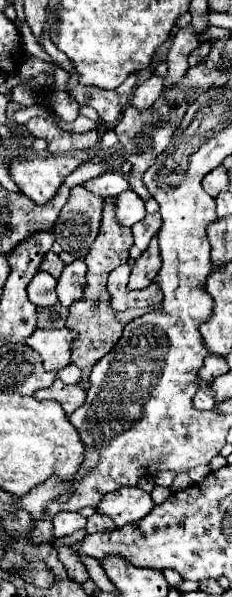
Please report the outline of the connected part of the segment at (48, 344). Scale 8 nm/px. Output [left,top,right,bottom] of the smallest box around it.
[25,328,75,372]

